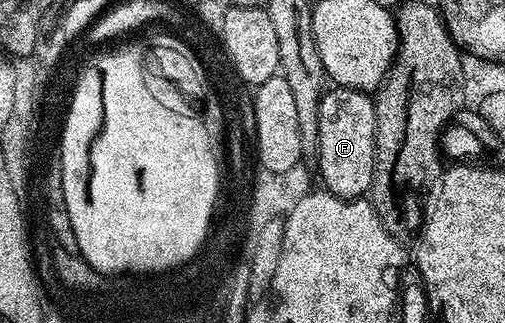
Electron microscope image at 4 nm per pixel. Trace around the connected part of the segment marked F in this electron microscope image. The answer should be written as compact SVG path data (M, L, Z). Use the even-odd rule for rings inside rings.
M330 87L320 103L320 143L316 158L327 190L338 197L362 199L374 178L374 97L361 89Z

